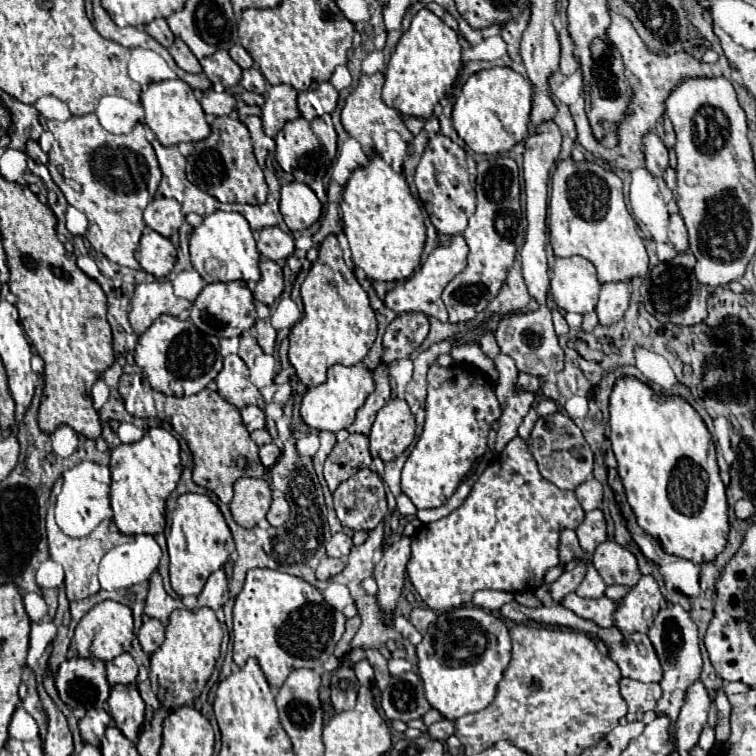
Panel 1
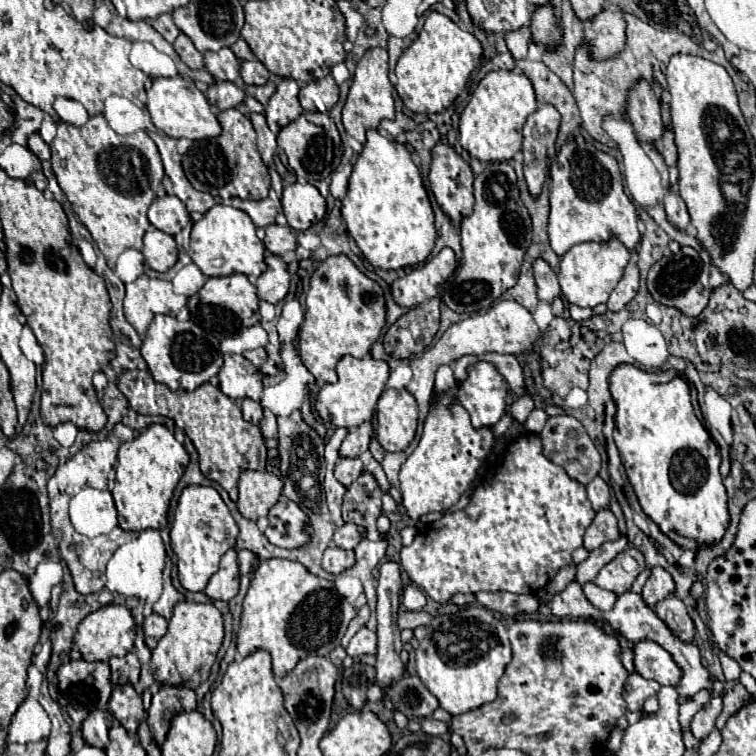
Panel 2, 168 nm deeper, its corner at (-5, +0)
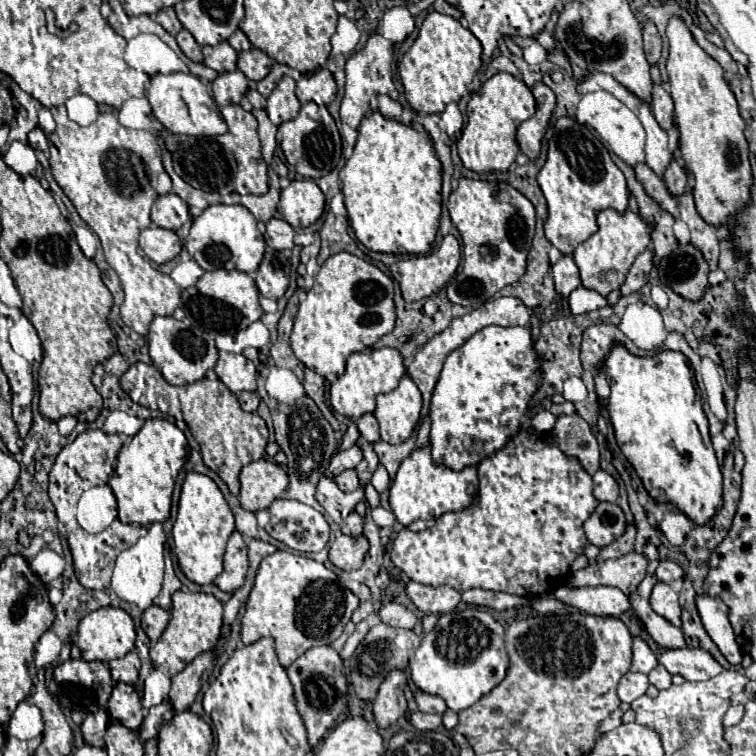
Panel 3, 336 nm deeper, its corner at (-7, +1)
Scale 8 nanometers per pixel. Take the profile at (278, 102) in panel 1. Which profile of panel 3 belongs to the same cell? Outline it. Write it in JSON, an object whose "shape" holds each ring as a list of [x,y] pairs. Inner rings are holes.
{"shape":[[[284,76],[276,88],[272,90],[272,94],[268,96],[268,104],[266,104],[266,112],[268,118],[272,120],[272,124],[280,126],[286,120],[296,118],[296,114],[300,112],[300,102],[294,94],[296,82],[292,76]]]}

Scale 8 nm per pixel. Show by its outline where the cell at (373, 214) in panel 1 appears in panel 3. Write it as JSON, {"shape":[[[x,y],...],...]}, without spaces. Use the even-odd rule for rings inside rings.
{"shape":[[[378,110],[362,118],[358,128],[358,142],[354,154],[346,160],[340,170],[344,182],[344,204],[348,210],[350,226],[356,238],[374,252],[388,254],[428,254],[430,244],[436,238],[440,224],[440,186],[442,186],[442,164],[428,140],[428,134],[412,124],[390,120]]]}

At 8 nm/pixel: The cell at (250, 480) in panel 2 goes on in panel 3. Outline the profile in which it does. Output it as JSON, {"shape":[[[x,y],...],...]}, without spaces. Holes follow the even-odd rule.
{"shape":[[[260,458],[242,468],[240,484],[238,498],[242,508],[258,512],[268,508],[288,488],[288,474],[276,462]]]}

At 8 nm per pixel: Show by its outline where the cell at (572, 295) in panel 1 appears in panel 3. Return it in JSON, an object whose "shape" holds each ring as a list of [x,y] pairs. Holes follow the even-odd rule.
{"shape":[[[606,208],[598,214],[598,232],[592,234],[586,242],[582,242],[574,250],[574,262],[580,268],[582,284],[590,290],[596,290],[604,296],[608,296],[614,288],[620,288],[634,258],[644,252],[650,246],[650,234],[652,234],[652,222],[644,220],[638,212],[632,212],[626,208],[624,214],[616,212],[614,208]]]}

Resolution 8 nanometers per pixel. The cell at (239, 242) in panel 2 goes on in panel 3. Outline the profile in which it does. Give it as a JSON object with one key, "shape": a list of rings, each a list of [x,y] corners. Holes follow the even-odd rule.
{"shape":[[[214,204],[208,206],[198,218],[194,218],[190,234],[184,242],[188,254],[204,268],[204,270],[240,270],[246,274],[254,274],[256,266],[264,256],[264,236],[256,226],[256,218],[244,206],[226,206]]]}

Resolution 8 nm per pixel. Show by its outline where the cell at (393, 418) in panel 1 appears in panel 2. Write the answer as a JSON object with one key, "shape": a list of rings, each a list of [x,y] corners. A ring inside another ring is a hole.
{"shape":[[[386,389],[378,399],[376,439],[384,451],[406,449],[418,427],[418,405],[406,389]]]}

